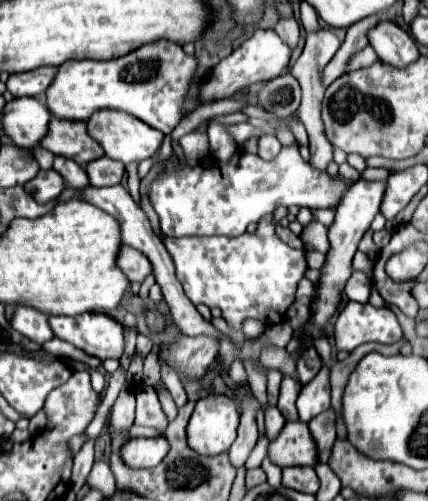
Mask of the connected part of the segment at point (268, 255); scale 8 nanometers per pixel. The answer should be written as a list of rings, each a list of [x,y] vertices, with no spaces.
[[[271,215],[259,221],[257,231],[253,235],[245,233],[239,237],[179,237],[179,239],[167,237],[165,247],[167,247],[169,255],[173,257],[173,263],[177,269],[177,279],[181,281],[185,295],[195,305],[203,303],[207,307],[219,307],[223,313],[223,319],[235,331],[241,331],[243,321],[247,321],[247,319],[257,319],[265,325],[283,323],[287,309],[295,301],[297,283],[307,271],[305,253],[289,247],[275,235],[275,225],[271,221]]]

